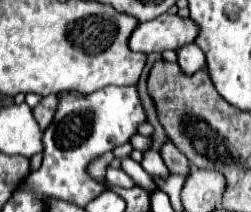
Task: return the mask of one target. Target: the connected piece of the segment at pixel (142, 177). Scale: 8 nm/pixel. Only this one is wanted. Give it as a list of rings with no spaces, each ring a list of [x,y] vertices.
[[[124,158],[122,160],[122,164],[120,164],[120,168],[134,180],[134,184],[138,184],[140,188],[144,188],[144,190],[156,190],[156,184],[152,182],[152,176],[138,164],[138,162],[132,162],[130,158]]]

